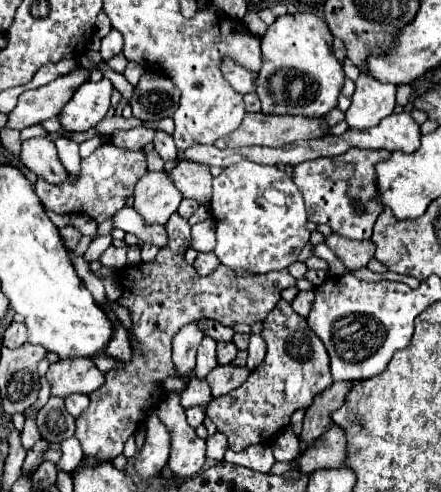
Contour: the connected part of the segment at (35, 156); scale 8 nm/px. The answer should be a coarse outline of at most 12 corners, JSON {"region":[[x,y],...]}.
{"region":[[49,138],[21,144],[21,162],[39,178],[59,184],[67,172]]}

